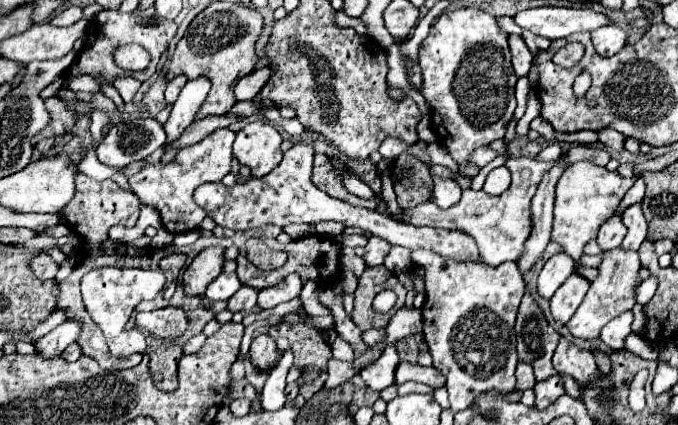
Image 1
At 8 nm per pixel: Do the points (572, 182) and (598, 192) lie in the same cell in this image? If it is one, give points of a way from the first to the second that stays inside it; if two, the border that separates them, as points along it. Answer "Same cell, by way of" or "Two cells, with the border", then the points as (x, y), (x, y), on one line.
Same cell, by way of (585, 184)

